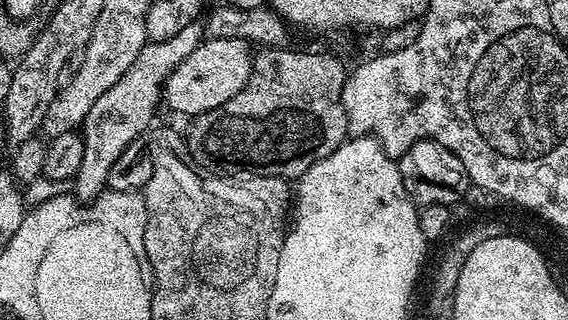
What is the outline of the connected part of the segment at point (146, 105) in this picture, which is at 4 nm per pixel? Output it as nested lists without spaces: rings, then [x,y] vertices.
[[[194,20],[170,39],[148,41],[142,47],[138,59],[130,63],[126,75],[122,75],[122,79],[118,79],[118,83],[114,83],[110,91],[98,95],[98,103],[90,107],[82,126],[84,150],[81,166],[74,178],[74,193],[77,198],[95,199],[105,192],[110,171],[114,163],[118,163],[122,151],[126,151],[130,143],[140,141],[153,128],[156,108],[162,105],[164,82],[178,67],[178,63],[185,61],[205,37],[203,24]]]

